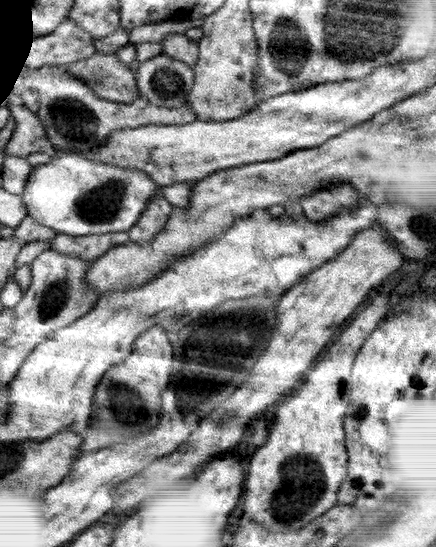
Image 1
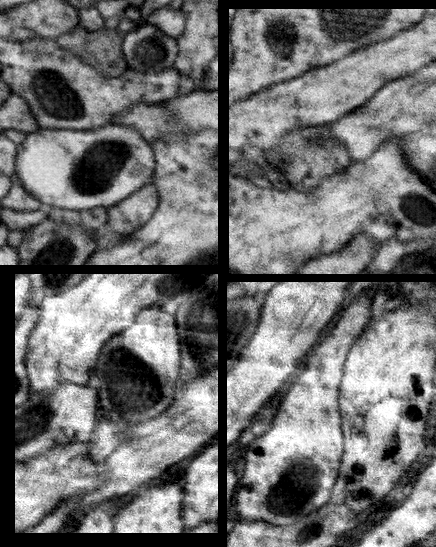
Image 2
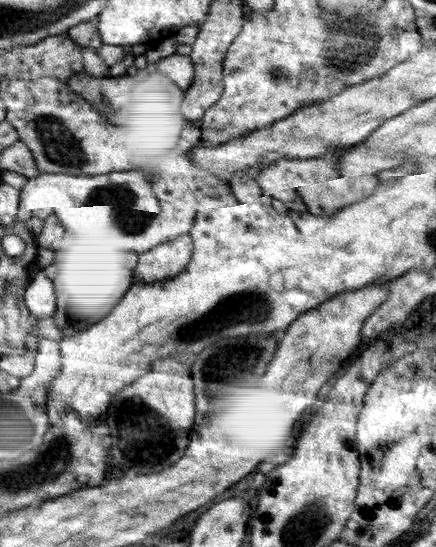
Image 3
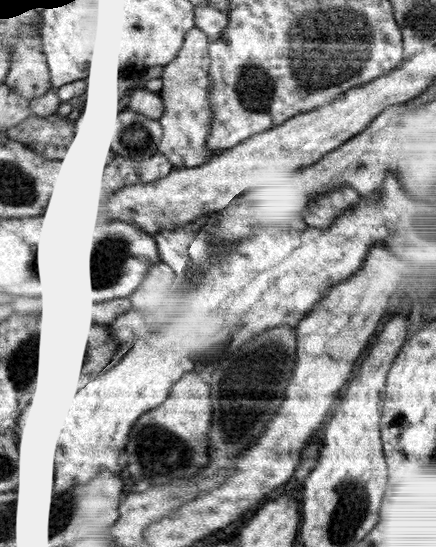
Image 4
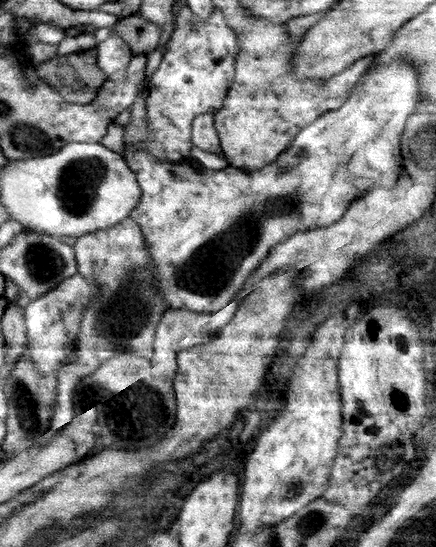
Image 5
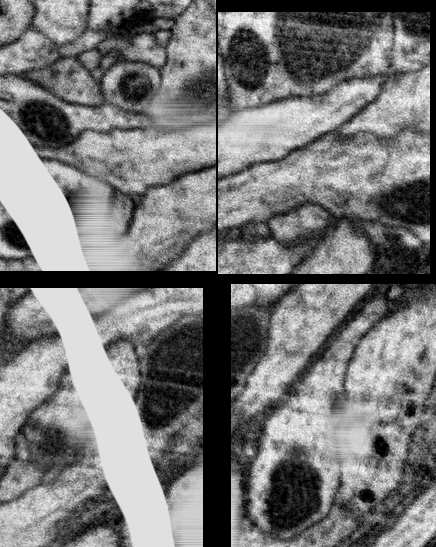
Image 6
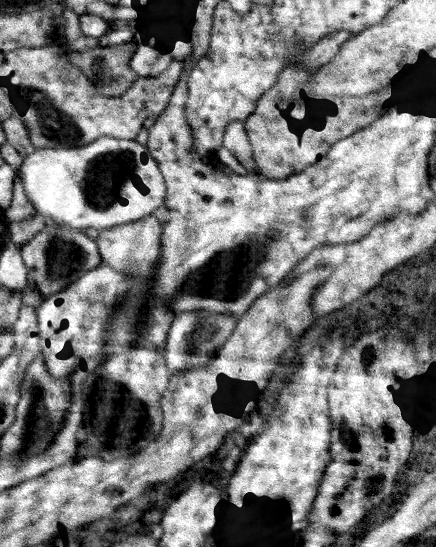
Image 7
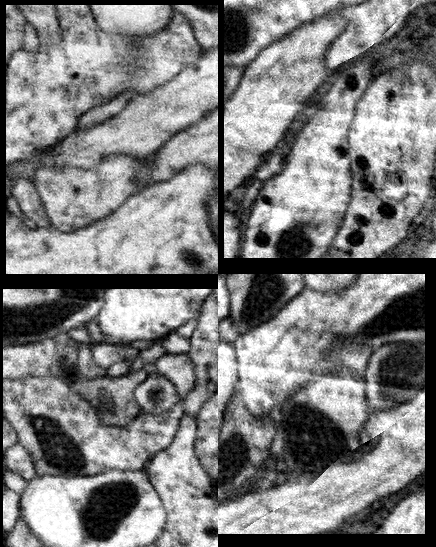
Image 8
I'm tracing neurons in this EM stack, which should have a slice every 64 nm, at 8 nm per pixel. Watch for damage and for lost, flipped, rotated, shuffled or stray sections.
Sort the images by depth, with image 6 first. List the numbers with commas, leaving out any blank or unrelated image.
6, 1, 4, 2, 3, 8, 7, 5

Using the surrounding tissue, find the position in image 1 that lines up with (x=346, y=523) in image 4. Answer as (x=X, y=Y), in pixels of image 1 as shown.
(x=291, y=507)

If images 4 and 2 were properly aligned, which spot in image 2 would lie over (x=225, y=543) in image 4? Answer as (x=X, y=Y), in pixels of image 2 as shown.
(x=178, y=474)

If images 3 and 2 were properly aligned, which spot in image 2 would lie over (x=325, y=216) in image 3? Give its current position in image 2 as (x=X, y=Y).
(x=300, y=184)

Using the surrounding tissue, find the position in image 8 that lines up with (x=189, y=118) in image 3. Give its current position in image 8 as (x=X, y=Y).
(x=187, y=418)

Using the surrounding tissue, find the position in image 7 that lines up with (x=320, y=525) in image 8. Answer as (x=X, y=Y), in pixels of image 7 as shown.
(x=104, y=514)

